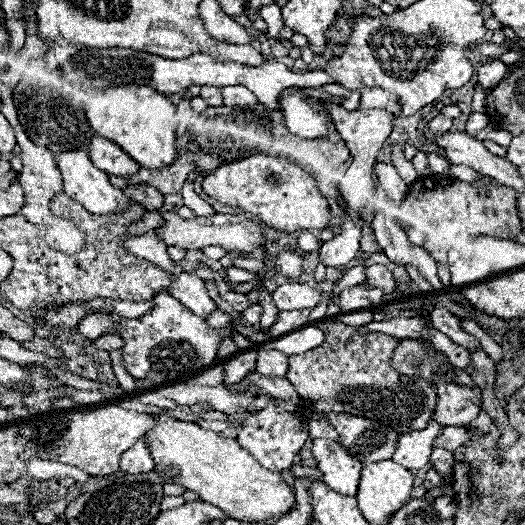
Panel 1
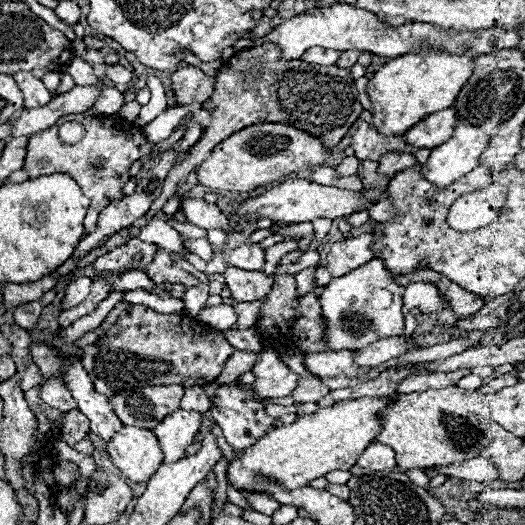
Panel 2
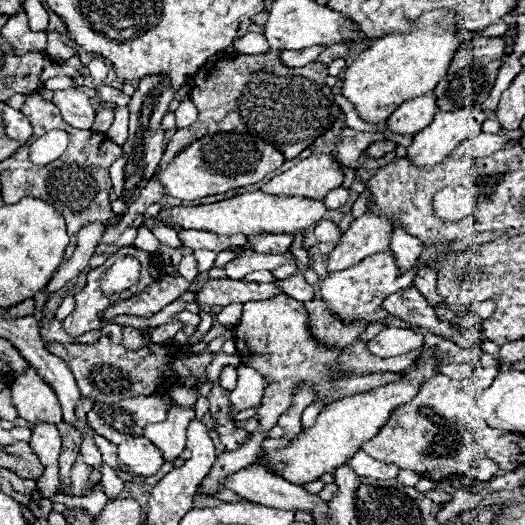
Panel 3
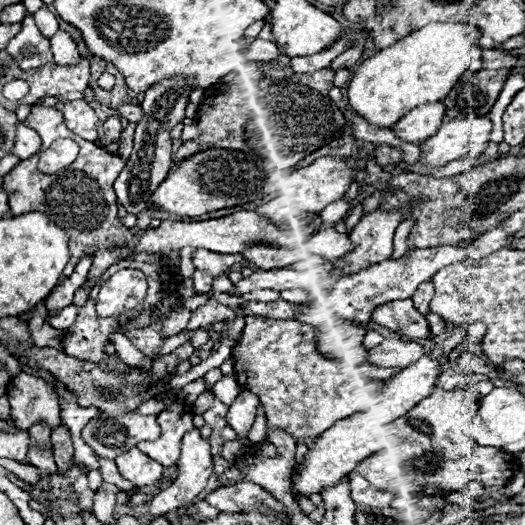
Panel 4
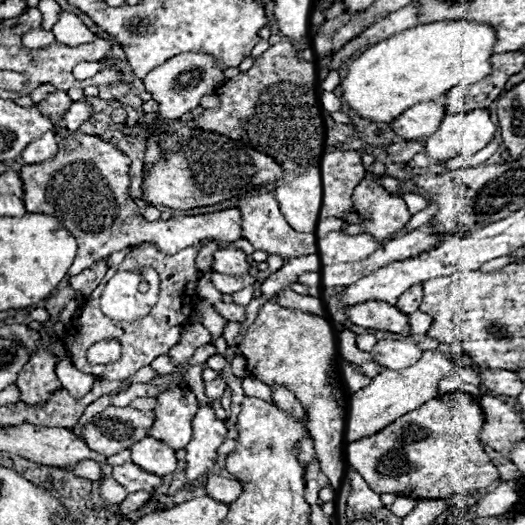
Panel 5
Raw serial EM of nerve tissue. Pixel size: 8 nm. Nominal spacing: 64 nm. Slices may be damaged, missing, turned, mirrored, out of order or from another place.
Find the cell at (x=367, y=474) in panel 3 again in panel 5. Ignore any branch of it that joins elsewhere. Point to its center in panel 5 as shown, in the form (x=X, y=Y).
(x=364, y=503)

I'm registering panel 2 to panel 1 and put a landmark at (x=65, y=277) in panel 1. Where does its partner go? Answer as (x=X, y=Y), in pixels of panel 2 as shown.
(x=466, y=252)

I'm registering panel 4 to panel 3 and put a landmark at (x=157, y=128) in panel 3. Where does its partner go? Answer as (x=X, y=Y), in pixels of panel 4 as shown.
(x=162, y=144)

